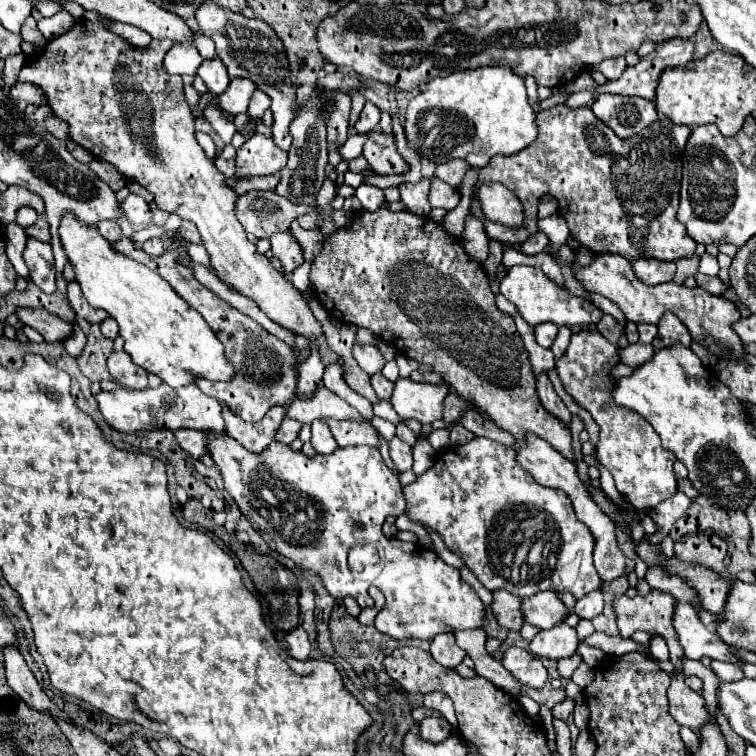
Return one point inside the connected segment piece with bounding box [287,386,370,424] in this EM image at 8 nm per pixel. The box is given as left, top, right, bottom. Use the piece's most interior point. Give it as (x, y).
(325, 404)

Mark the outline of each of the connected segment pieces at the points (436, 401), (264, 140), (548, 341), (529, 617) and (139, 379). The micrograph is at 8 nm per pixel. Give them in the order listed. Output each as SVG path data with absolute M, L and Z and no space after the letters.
M397 378L391 396L391 406L401 416L401 420L417 420L421 424L431 424L441 418L443 398L447 396L447 384L419 384L411 378Z
M253 134L235 156L235 178L249 176L269 176L277 174L287 164L287 152L277 148L273 138L263 134Z
M541 324L541 326L535 326L535 340L539 346L543 348L549 348L557 336L557 326L555 324Z
M537 592L531 598L521 598L521 612L527 624L541 630L549 630L559 624L567 614L567 608L553 592Z
M113 352L107 360L107 368L117 384L129 390L143 390L147 388L147 372L137 366L127 352Z

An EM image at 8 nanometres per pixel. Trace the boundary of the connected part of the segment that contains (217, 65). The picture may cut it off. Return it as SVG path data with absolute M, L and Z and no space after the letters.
M215 58L215 60L205 60L205 62L201 64L201 68L197 70L197 76L203 78L207 90L209 90L211 94L215 94L215 96L223 94L225 88L227 88L227 84L229 84L227 68L225 68L225 64L223 64L219 58Z

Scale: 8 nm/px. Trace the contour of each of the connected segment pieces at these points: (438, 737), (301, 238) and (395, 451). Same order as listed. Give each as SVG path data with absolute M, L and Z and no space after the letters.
M423 718L419 722L419 736L427 742L443 742L449 738L449 724L447 720L437 720L437 718Z
M297 220L293 222L293 226L291 226L289 230L295 234L297 242L299 242L301 246L305 246L305 248L303 248L303 250L305 250L305 260L311 262L311 260L321 252L321 246L324 244L325 237L323 237L319 230L309 230L309 232L305 232L305 230L299 226Z
M397 436L389 442L389 456L391 456L391 460L393 460L393 464L397 466L399 472L411 470L411 466L413 466L411 446L407 446L405 442L401 442Z

